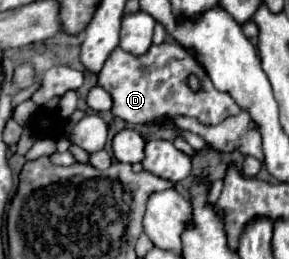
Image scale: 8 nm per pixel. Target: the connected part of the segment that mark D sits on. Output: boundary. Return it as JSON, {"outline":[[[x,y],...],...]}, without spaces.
{"outline":[[[169,42],[151,46],[147,54],[139,58],[115,48],[99,72],[99,86],[113,96],[113,114],[129,124],[159,122],[163,116],[193,116],[203,124],[213,126],[223,122],[227,116],[241,112],[229,94],[213,88],[207,74],[203,74],[203,78],[207,78],[207,90],[199,90],[199,94],[187,90],[187,74],[191,74],[191,70],[195,70],[195,66],[179,54],[179,46],[171,46]]]}

